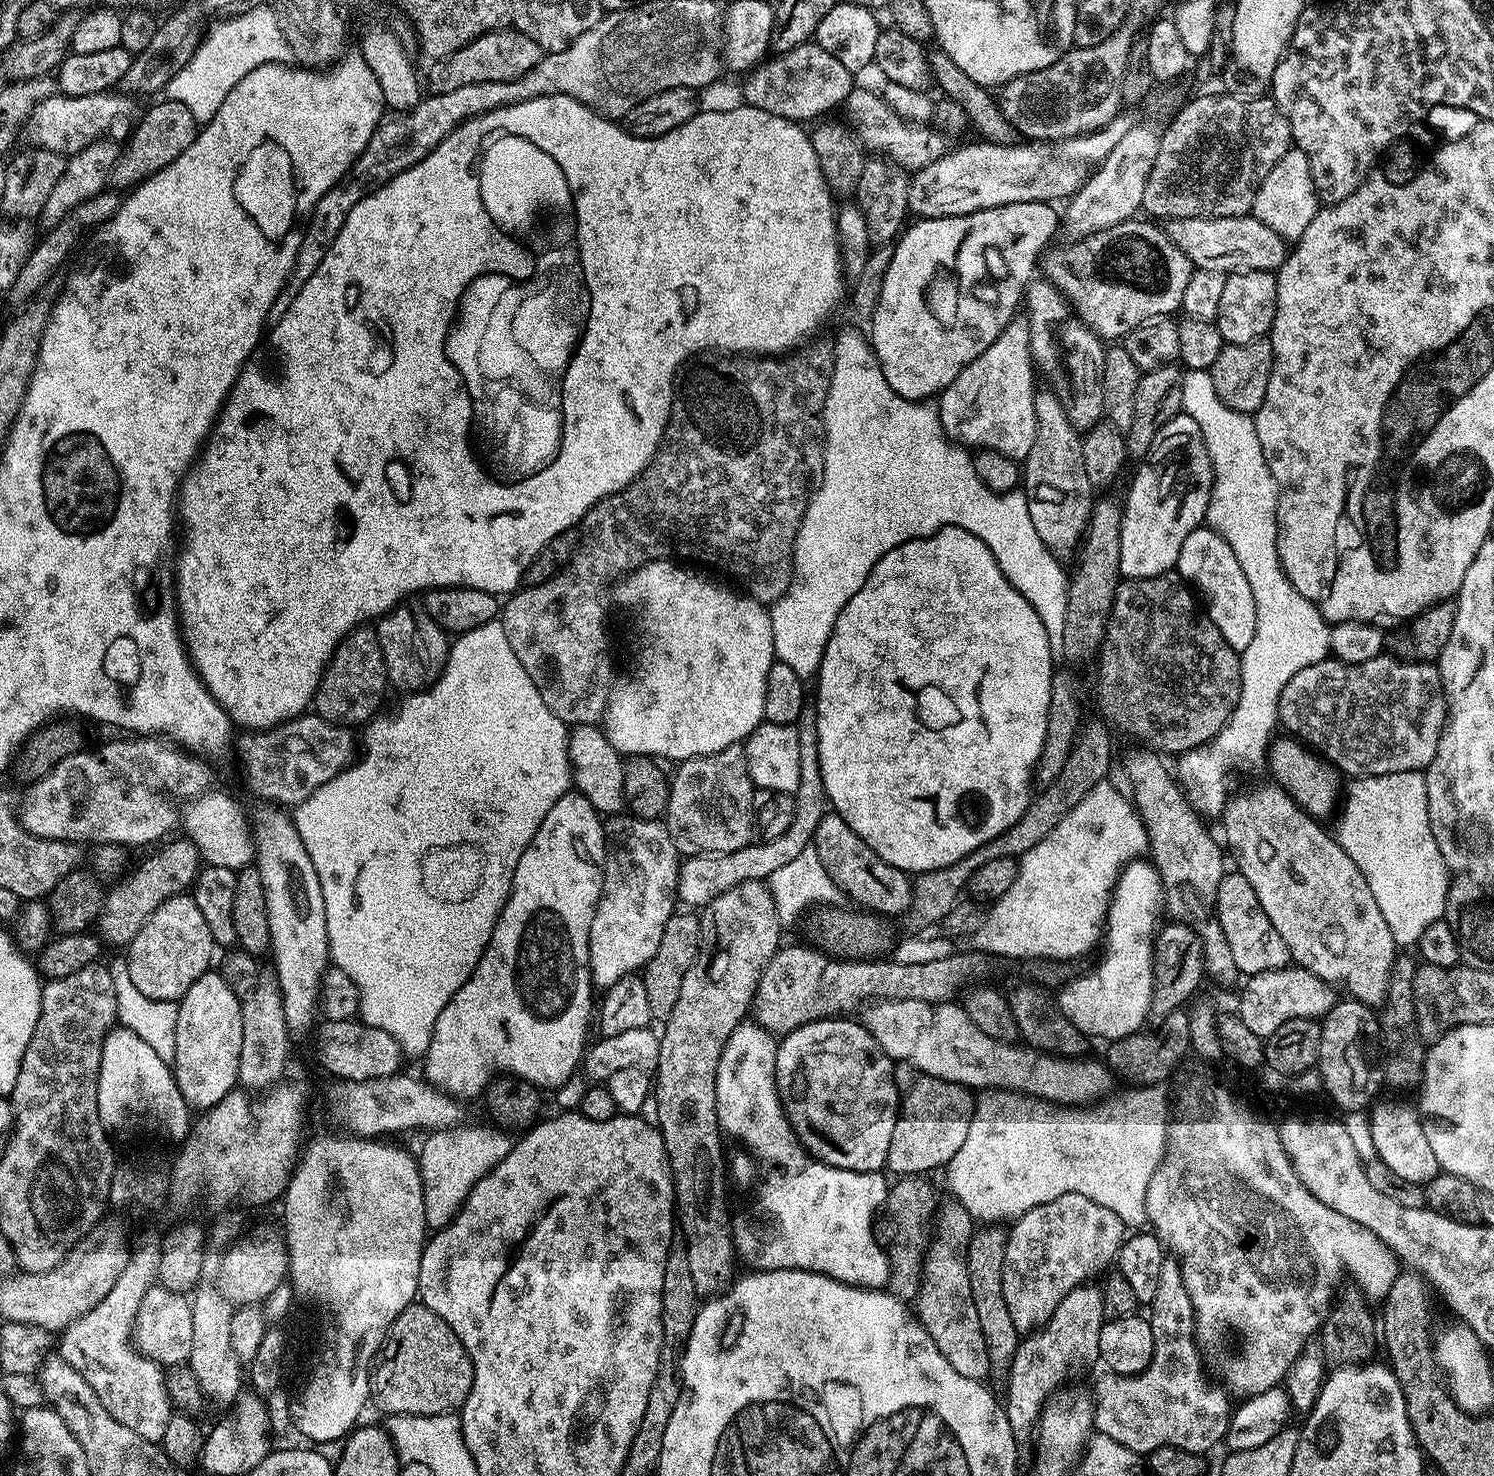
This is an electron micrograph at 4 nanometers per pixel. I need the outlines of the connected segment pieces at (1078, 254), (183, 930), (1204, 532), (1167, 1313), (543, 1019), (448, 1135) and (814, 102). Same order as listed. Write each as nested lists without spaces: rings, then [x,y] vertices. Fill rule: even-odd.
[[[1141,218],[1124,220],[1120,224],[1111,224],[1097,232],[1089,232],[1077,244],[1068,244],[1065,248],[1047,249],[1042,260],[1042,272],[1052,281],[1057,293],[1065,301],[1072,303],[1071,311],[1084,321],[1097,336],[1108,342],[1116,342],[1133,332],[1146,318],[1172,316],[1181,311],[1186,294],[1186,286],[1193,274],[1192,264],[1174,246],[1163,227],[1155,228]]]
[[[181,894],[162,902],[162,906],[158,906],[158,910],[154,910],[154,914],[146,918],[146,926],[142,926],[142,930],[134,934],[131,944],[127,945],[126,959],[130,976],[147,996],[152,996],[155,1000],[176,1000],[184,996],[186,990],[190,990],[190,986],[194,986],[194,982],[198,982],[204,972],[209,971],[211,964],[208,963],[212,960],[212,950],[214,943],[210,926],[198,906],[195,895]]]
[[[1195,528],[1190,538],[1186,538],[1175,571],[1183,576],[1185,581],[1195,585],[1198,592],[1200,587],[1199,595],[1202,600],[1204,595],[1203,603],[1206,605],[1208,617],[1214,622],[1214,626],[1218,626],[1218,630],[1222,630],[1222,638],[1230,642],[1232,649],[1243,654],[1246,646],[1254,642],[1256,607],[1254,593],[1250,591],[1250,582],[1246,582],[1246,574],[1242,574],[1242,566],[1238,566],[1238,558],[1234,558],[1230,542],[1226,542],[1226,538],[1222,538],[1212,528]]]
[[[1165,1259],[1162,1275],[1158,1282],[1158,1294],[1150,1305],[1152,1329],[1156,1332],[1156,1349],[1152,1355],[1150,1366],[1146,1370],[1132,1376],[1104,1374],[1096,1384],[1094,1395],[1094,1428],[1099,1435],[1114,1438],[1122,1446],[1137,1454],[1149,1454],[1160,1447],[1176,1447],[1186,1451],[1211,1453],[1216,1443],[1223,1441],[1228,1435],[1229,1395],[1219,1387],[1208,1388],[1204,1381],[1206,1368],[1202,1363],[1202,1353],[1196,1343],[1196,1319],[1194,1306],[1190,1302],[1190,1294],[1186,1294],[1186,1286],[1182,1282],[1180,1265],[1175,1259]]]
[[[569,790],[562,798],[558,798],[558,802],[550,810],[550,814],[546,814],[546,818],[540,823],[540,829],[526,846],[512,879],[512,892],[508,895],[506,906],[500,911],[500,917],[494,926],[494,934],[490,934],[490,942],[478,962],[478,966],[470,974],[470,978],[458,990],[458,994],[454,994],[454,998],[450,998],[450,1002],[444,1007],[442,1014],[438,1014],[438,1022],[434,1026],[430,1038],[428,1055],[423,1057],[423,1079],[441,1093],[448,1093],[449,1096],[460,1102],[472,1100],[475,1096],[483,1097],[488,1085],[492,1083],[497,1074],[507,1074],[517,1080],[525,1080],[535,1084],[541,1090],[560,1088],[581,1067],[586,1045],[589,1043],[588,1023],[591,1020],[593,1023],[594,1020],[594,1000],[592,1004],[594,969],[590,963],[588,943],[590,942],[592,920],[596,916],[596,907],[600,901],[600,893],[604,891],[606,824],[603,824],[600,819],[602,819],[601,813],[584,797],[583,793]]]
[[[455,1126],[429,1131],[418,1151],[420,1181],[424,1187],[424,1219],[427,1227],[439,1230],[451,1224],[472,1188],[502,1158],[506,1158],[510,1140],[503,1131],[492,1128]]]
[[[814,42],[798,46],[794,50],[777,55],[775,58],[777,60],[769,59],[767,61],[767,64],[769,64],[766,68],[761,67],[759,69],[759,72],[761,71],[761,88],[753,94],[751,100],[755,107],[764,108],[767,112],[773,112],[787,120],[805,122],[804,120],[812,120],[815,116],[820,116],[823,112],[828,112],[831,108],[838,107],[839,104],[841,107],[847,101],[848,95],[852,93],[854,87],[852,69],[844,65],[843,59],[837,53],[822,50]]]

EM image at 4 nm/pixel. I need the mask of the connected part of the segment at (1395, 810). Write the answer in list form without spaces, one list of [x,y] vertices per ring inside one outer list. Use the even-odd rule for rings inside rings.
[[[1399,772],[1385,776],[1366,776],[1355,781],[1352,788],[1352,801],[1344,812],[1344,825],[1338,831],[1340,845],[1354,858],[1354,862],[1366,878],[1378,910],[1390,926],[1397,945],[1419,945],[1422,934],[1431,923],[1438,922],[1448,904],[1448,876],[1450,869],[1444,861],[1437,833],[1432,826],[1428,811],[1428,787],[1424,772]]]

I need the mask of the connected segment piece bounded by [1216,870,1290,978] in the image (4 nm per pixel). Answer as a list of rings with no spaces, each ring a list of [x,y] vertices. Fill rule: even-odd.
[[[1232,870],[1225,874],[1218,886],[1216,917],[1222,926],[1222,934],[1226,934],[1226,942],[1230,942],[1230,950],[1234,953],[1234,962],[1238,962],[1238,970],[1245,977],[1253,978],[1260,972],[1279,969],[1289,963],[1288,947],[1286,942],[1282,942],[1282,934],[1278,934],[1272,928],[1272,922],[1266,914],[1266,910],[1262,908],[1262,902],[1258,900],[1254,886],[1250,886],[1250,882],[1246,882],[1246,878],[1239,870]]]

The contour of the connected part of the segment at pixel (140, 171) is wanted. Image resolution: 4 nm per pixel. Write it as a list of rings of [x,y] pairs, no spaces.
[[[164,98],[161,104],[156,104],[140,122],[140,126],[131,133],[132,141],[129,142],[128,148],[123,149],[120,159],[117,161],[112,171],[111,187],[116,190],[131,190],[136,185],[141,184],[149,176],[154,175],[158,170],[162,170],[166,166],[170,166],[170,162],[174,162],[178,158],[178,154],[182,154],[196,140],[198,131],[198,123],[194,118],[194,114],[188,107],[175,98]]]

